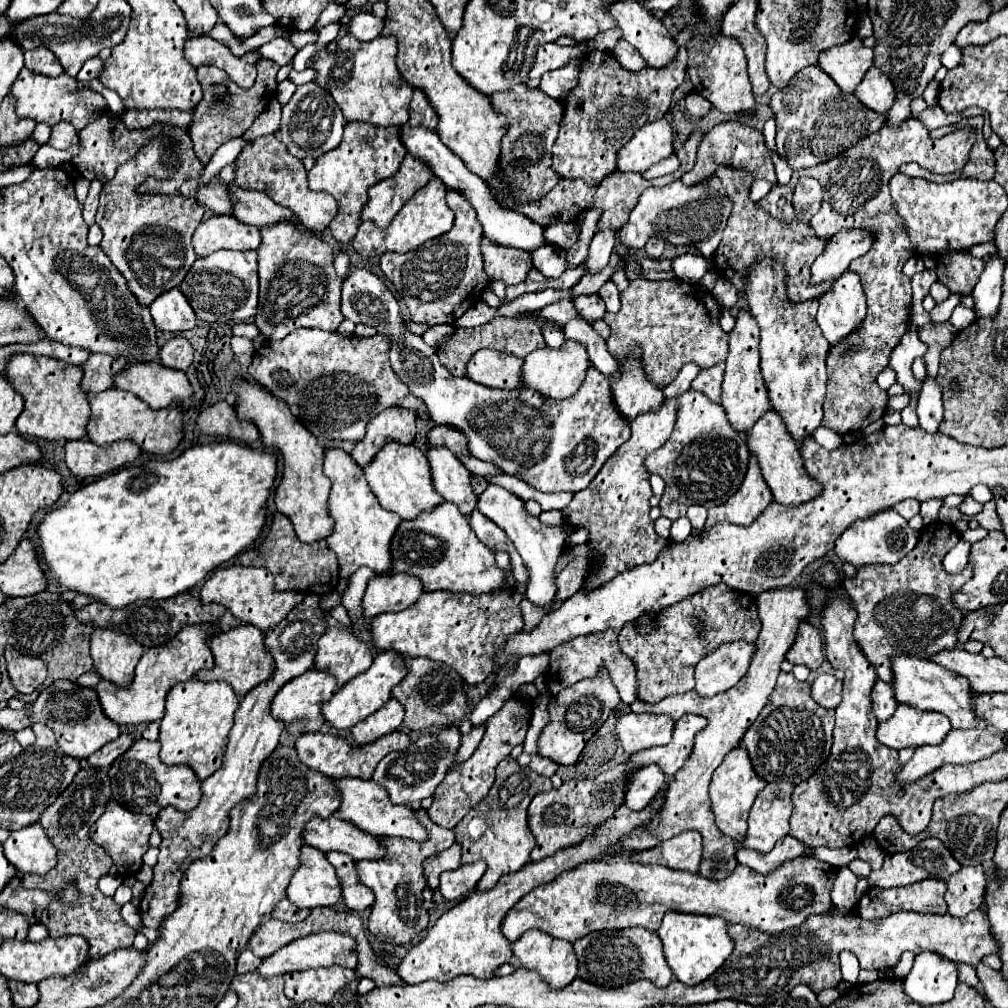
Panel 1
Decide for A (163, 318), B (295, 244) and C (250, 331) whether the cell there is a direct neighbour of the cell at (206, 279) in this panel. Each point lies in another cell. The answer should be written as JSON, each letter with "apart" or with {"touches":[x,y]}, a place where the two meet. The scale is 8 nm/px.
{"A":{"touches":[189,303]},"B":{"touches":[258,285]},"C":{"touches":[242,322]}}

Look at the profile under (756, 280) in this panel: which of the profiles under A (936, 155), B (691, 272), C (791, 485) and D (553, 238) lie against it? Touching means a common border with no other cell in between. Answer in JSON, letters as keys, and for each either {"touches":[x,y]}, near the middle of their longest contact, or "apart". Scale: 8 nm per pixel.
{"A":{"touches":[826,386]},"B":"apart","C":{"touches":[785,426]},"D":"apart"}

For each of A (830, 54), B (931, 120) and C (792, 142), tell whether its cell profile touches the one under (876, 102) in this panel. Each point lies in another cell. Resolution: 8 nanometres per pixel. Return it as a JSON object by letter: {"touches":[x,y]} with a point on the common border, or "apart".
{"A":{"touches":[861,80]},"B":"apart","C":{"touches":[867,106]}}

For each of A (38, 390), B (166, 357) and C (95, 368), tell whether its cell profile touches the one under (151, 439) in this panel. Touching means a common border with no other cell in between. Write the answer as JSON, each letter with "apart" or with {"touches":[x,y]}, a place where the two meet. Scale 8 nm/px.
{"A":{"touches":[89,417]},"B":"apart","C":{"touches":[101,391]}}

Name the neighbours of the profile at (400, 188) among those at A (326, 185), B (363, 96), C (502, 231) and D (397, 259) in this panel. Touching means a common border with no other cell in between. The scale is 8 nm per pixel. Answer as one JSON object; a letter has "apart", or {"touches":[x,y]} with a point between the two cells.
{"A":{"touches":[378,182]},"B":"apart","C":{"touches":[421,162]},"D":"apart"}

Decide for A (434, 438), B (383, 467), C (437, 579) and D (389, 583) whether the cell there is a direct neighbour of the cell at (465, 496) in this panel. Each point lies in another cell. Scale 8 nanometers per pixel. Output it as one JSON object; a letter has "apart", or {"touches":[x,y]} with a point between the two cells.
{"A":{"touches":[445,448]},"B":{"touches":[431,476]},"C":{"touches":[455,506]},"D":"apart"}

